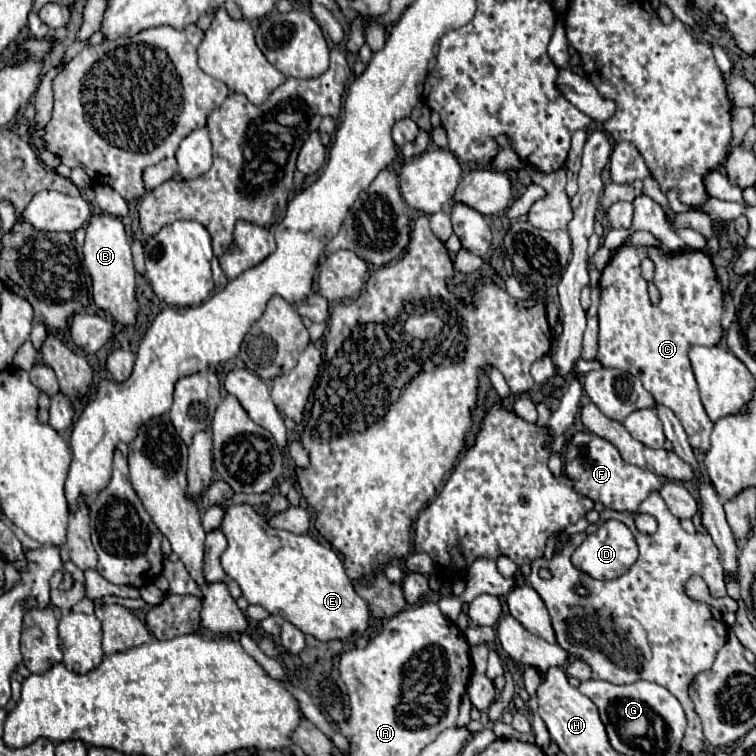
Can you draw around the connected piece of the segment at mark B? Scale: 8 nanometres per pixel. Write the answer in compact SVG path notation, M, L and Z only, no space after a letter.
M94 215L86 227L86 241L83 245L82 267L92 280L92 299L98 309L112 317L114 323L128 327L136 325L136 315L140 311L136 297L136 271L132 263L131 240L126 237L124 225L112 215Z

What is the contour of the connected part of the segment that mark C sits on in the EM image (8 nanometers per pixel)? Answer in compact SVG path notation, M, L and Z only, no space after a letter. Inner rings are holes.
M624 245L614 253L600 277L600 339L596 361L602 367L624 369L640 377L644 389L654 395L656 403L674 411L690 445L700 451L708 449L714 423L702 407L688 351L694 345L718 345L726 335L722 329L722 303L722 285L710 255L704 251L662 253L658 247ZM644 255L652 257L656 263L652 283L660 291L658 305L650 303L648 283L640 275Z

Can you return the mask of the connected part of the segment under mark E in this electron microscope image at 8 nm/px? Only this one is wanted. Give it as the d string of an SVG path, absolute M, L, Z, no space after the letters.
M232 505L222 519L222 533L228 539L228 547L222 553L222 567L228 577L232 577L246 597L248 603L262 605L268 613L280 615L298 627L302 633L314 635L318 641L350 639L354 633L364 633L370 621L368 603L354 591L340 557L326 545L320 545L310 535L296 535L288 531L272 529L266 523L266 515L256 511L252 505Z

